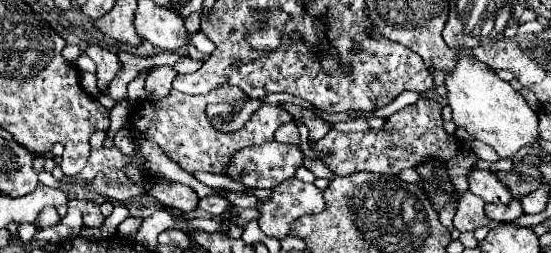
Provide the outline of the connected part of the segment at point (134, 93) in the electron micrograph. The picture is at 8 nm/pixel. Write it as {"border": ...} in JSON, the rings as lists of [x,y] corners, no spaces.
{"border":[[[149,68],[142,77],[139,77],[129,83],[127,87],[127,97],[133,100],[144,100],[146,97],[145,92],[145,79],[152,72]]]}

